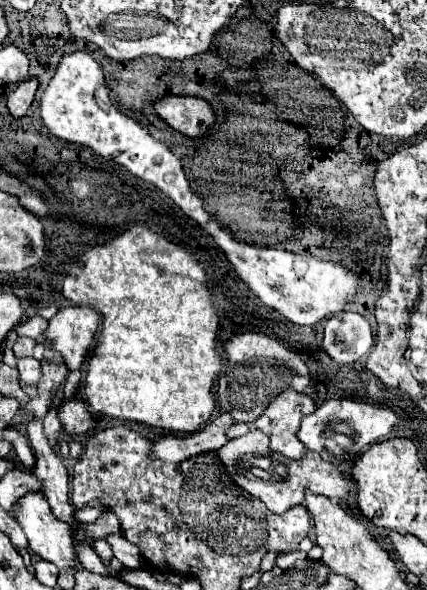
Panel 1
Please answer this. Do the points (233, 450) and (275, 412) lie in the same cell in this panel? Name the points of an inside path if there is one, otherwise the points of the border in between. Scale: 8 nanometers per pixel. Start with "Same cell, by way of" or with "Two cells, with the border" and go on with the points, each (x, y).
Two cells, with the border (252, 427), (263, 431), (267, 438), (269, 438), (270, 449), (284, 455), (284, 457), (299, 459), (304, 456), (307, 450)

